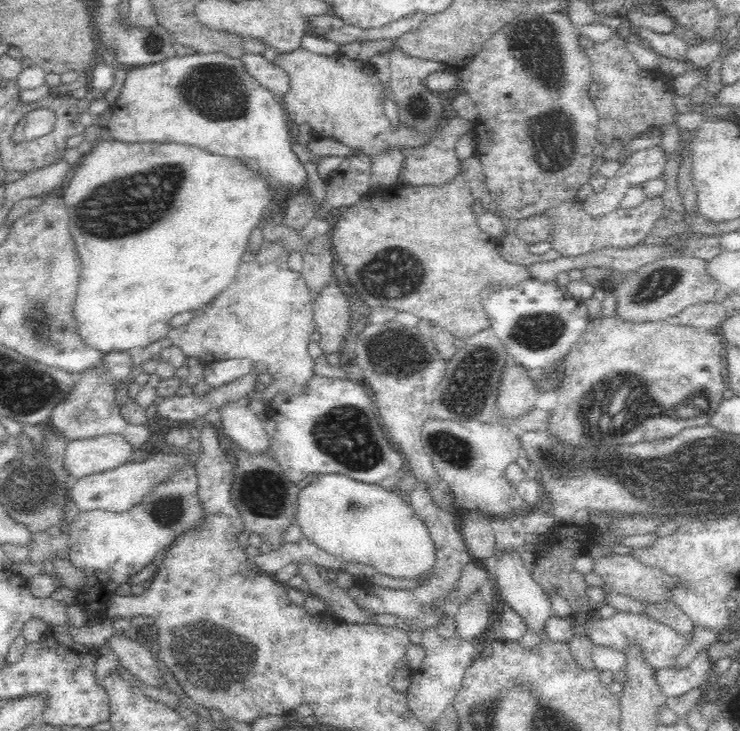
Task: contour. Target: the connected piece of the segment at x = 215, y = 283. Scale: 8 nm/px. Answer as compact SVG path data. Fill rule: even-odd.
M98 140L94 144L94 148L90 150L90 154L82 156L80 162L74 166L72 176L68 178L66 186L62 188L64 192L64 204L70 216L70 236L74 240L74 248L78 252L80 258L80 266L82 266L82 274L80 274L80 286L78 286L78 298L72 306L72 316L76 320L76 332L82 338L82 342L88 348L100 350L100 356L108 356L108 354L136 354L142 352L146 346L150 346L152 342L164 338L170 334L170 320L176 314L182 312L190 312L190 310L200 310L202 306L206 306L216 294L224 292L236 278L238 268L240 268L240 256L254 232L254 228L258 228L258 224L264 220L262 216L266 212L272 212L272 204L282 204L280 192L266 186L266 182L262 178L256 178L254 172L250 172L242 162L234 160L234 158L220 158L214 154L206 154L200 148L194 146L180 146L180 144L126 144L126 142L118 142L118 140Z

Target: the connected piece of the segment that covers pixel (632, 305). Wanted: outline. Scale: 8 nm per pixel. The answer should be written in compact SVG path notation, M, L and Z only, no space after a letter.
M662 258L652 262L650 266L642 266L642 270L634 272L630 280L624 280L616 290L618 296L618 316L630 322L650 322L664 318L674 318L684 312L688 306L700 302L714 302L724 292L722 282L708 274L708 260L704 258Z

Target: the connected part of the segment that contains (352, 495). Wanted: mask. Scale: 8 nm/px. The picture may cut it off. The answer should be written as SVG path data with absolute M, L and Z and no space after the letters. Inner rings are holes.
M324 474L318 476L312 484L302 488L298 498L298 510L294 520L300 524L302 534L312 540L318 548L326 554L338 558L344 564L360 564L372 568L376 574L384 574L388 578L402 578L402 580L424 580L432 574L436 564L436 544L428 526L422 518L406 504L400 496L382 490L378 484L366 484L352 480L340 474Z

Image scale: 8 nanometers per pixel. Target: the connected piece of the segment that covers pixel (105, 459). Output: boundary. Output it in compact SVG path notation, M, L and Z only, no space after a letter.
M120 434L72 440L66 444L66 458L62 468L68 472L72 482L76 482L90 474L100 474L126 464L134 450L136 448Z

